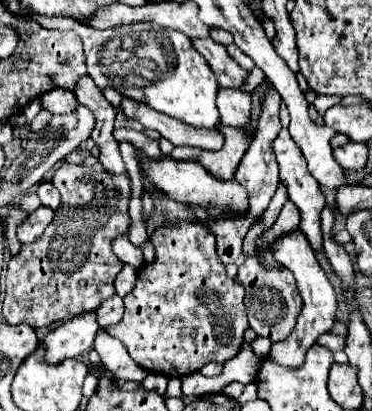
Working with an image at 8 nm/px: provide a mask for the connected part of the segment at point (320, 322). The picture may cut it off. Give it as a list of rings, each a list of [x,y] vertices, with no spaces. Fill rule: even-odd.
[[[293,231],[289,235],[283,235],[283,237],[275,239],[273,255],[279,263],[283,263],[283,267],[287,267],[295,275],[297,287],[301,291],[301,297],[303,297],[305,305],[303,305],[303,311],[301,311],[301,315],[297,319],[297,325],[291,331],[291,335],[285,341],[273,343],[269,353],[267,353],[267,359],[277,363],[277,365],[283,365],[283,367],[297,369],[297,367],[303,365],[309,347],[313,347],[317,343],[319,335],[331,331],[331,327],[335,323],[335,313],[337,313],[337,295],[335,295],[333,285],[329,283],[327,275],[325,275],[325,271],[319,267],[313,251],[309,247],[309,241],[305,239],[305,235],[301,231]]]

